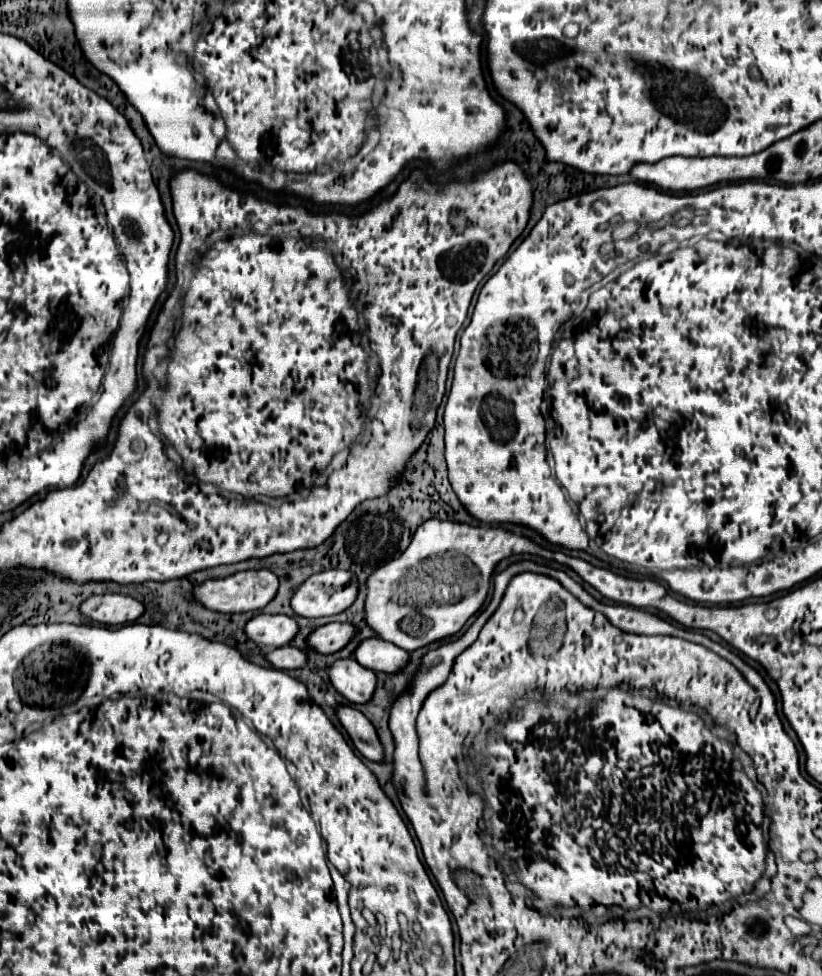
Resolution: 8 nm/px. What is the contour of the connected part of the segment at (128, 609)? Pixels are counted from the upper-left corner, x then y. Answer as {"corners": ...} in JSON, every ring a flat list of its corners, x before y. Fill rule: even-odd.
{"corners":[[122,594,90,596,82,604,82,614,102,624,132,624,144,614,144,604]]}

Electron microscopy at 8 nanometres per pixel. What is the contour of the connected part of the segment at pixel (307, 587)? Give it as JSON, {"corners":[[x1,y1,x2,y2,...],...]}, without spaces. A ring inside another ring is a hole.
{"corners":[[326,570,310,576,292,596,292,608,306,618,334,616,348,610,358,596,358,578,350,570]]}

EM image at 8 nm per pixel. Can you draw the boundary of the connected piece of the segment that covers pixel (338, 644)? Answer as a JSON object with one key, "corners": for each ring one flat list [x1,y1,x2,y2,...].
{"corners":[[332,622,310,634,308,646,318,650,320,654,334,654,342,650,356,636,356,632,358,628,350,622]]}

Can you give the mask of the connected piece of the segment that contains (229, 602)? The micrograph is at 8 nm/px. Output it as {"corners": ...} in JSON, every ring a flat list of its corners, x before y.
{"corners":[[248,570,222,580,208,580,194,588,196,600,216,612,254,612,262,610,278,592,278,576,270,570]]}

